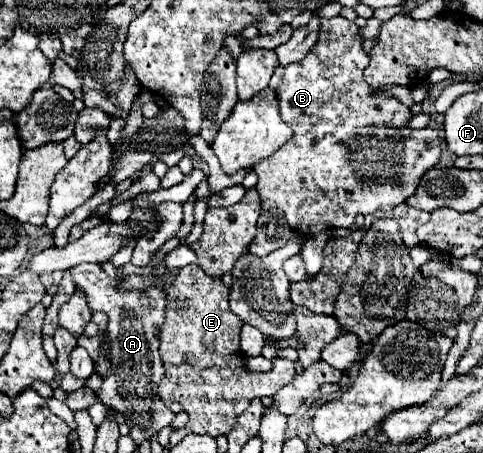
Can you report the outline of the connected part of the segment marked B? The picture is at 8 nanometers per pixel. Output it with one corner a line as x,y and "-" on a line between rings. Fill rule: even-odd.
334,16
330,20
322,20
320,22
318,42
312,46
308,56
302,62
296,62
296,64
290,64
290,66
284,68
284,76
282,76
282,82
280,82
280,88
278,88
276,96
278,96
278,104
280,104
280,116
282,116
282,120
288,126
292,126
294,136
280,150
276,150
270,158
258,162
254,166
254,172
258,174
256,190
260,194
262,210
280,208
284,212
284,218
286,218
286,222
288,222
288,226
292,228
294,234
312,236
312,234
318,234
318,232
324,232
324,230
330,230
330,228
338,228
338,226
350,228
358,214
366,216
366,214
374,214
378,210
392,210
398,204
406,202
406,198
410,198
416,192
416,186
420,184
420,178
428,170
432,170
432,168
436,168
440,164
440,154
442,154
442,136
440,136
440,132
436,128
430,128
430,126
424,128
424,130
408,128
408,122
414,116
410,106
404,106
400,100
396,100
388,92
376,92
374,88
368,86
368,82
364,82
362,72
368,66
368,54
362,50
362,42
364,40
360,38
360,26
356,26
354,22
350,22
350,20
342,18
342,16

